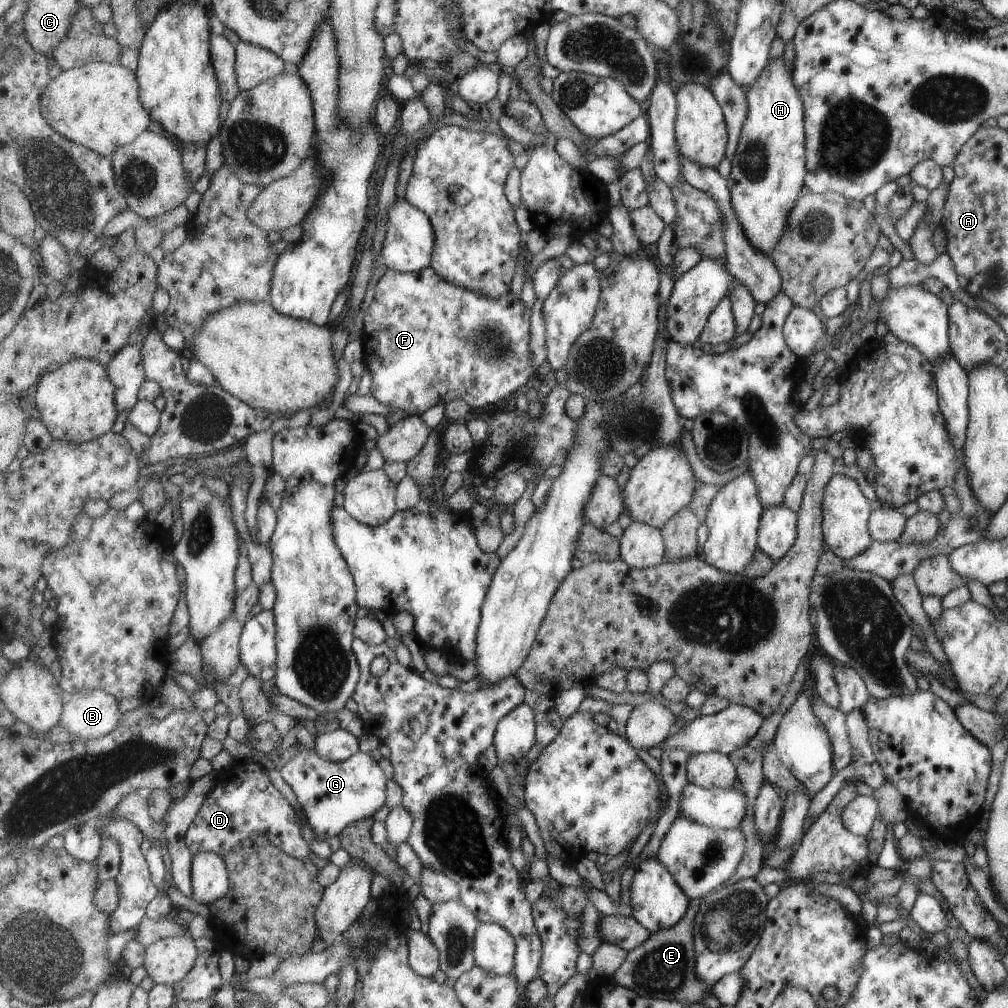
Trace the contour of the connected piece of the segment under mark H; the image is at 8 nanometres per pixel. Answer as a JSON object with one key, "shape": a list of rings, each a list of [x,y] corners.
{"shape":[[[769,58],[761,76],[747,91],[749,114],[732,162],[728,184],[735,212],[753,246],[768,254],[782,237],[790,211],[799,199],[805,174],[803,102],[787,58]]]}

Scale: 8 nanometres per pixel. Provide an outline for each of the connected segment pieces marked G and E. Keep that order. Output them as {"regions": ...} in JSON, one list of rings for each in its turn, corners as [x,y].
{"regions":[[[[299,745],[297,754],[286,762],[286,765],[281,768],[280,774],[296,795],[301,810],[304,812],[305,818],[317,840],[331,840],[333,836],[340,835],[349,824],[365,818],[372,819],[375,812],[387,803],[387,776],[383,772],[383,768],[379,766],[379,762],[373,760],[373,756],[367,752],[355,752],[348,760],[335,762],[335,760],[327,760],[327,758],[319,756],[316,746],[309,749]]],[[[703,898],[691,900],[690,910],[676,926],[653,933],[651,938],[629,951],[623,966],[612,975],[617,984],[635,990],[653,1000],[678,1001],[683,1005],[704,1001],[713,992],[713,986],[697,976],[697,954],[694,942],[695,918]]]]}

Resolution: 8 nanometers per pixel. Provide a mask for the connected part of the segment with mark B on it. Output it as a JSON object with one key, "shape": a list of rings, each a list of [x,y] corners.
{"shape":[[[83,690],[79,693],[66,698],[66,709],[63,710],[63,728],[71,730],[71,734],[79,736],[79,739],[92,740],[102,738],[114,732],[119,726],[123,712],[119,708],[119,698],[109,694],[107,690]]]}

